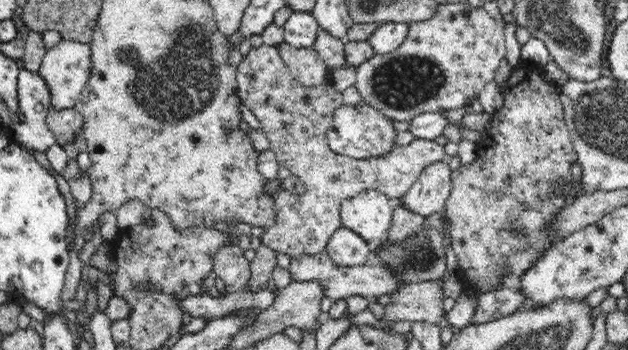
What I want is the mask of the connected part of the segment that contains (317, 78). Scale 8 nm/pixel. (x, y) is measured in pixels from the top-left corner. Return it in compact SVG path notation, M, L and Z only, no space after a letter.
M288 42L276 46L282 60L288 64L290 76L302 86L322 86L330 84L330 66L320 58L318 50L312 48L294 48Z

